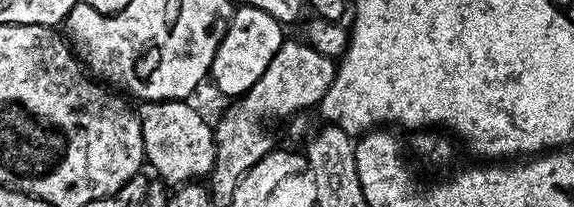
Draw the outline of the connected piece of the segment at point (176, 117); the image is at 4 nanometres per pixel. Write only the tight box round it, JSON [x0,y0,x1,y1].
[136,100,214,188]

